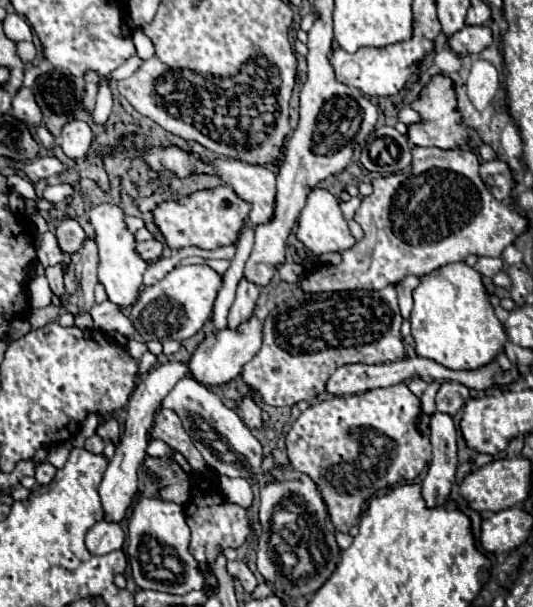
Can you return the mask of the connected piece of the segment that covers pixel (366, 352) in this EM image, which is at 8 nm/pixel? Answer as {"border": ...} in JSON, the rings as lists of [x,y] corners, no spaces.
{"border":[[[394,285],[380,291],[296,291],[266,315],[262,349],[244,365],[242,379],[274,407],[310,401],[324,391],[328,377],[342,365],[400,361],[404,357],[400,323]]]}

